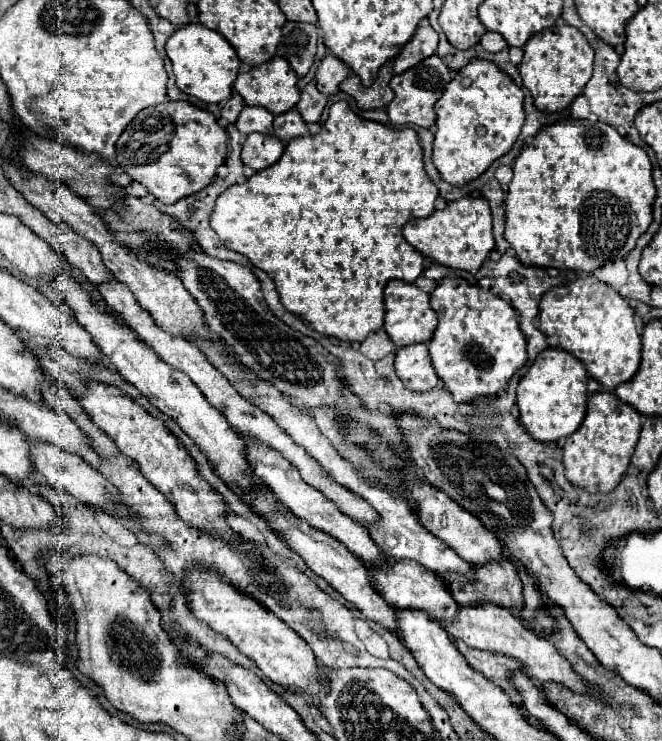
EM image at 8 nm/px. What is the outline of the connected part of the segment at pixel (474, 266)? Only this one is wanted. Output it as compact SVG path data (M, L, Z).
M463 196L455 202L449 202L443 210L435 210L427 218L409 220L403 228L403 236L411 246L415 246L433 262L475 274L495 246L491 226L491 208L487 200Z

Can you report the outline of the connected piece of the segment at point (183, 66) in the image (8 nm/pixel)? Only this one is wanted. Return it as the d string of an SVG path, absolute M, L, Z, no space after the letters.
M185 24L179 26L165 44L167 56L173 64L173 74L177 80L177 88L189 96L195 96L203 102L219 104L229 100L233 94L233 82L239 74L239 58L237 52L219 36L219 32L205 28L203 24Z

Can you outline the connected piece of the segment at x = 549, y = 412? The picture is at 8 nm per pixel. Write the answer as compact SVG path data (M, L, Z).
M545 348L533 366L519 380L517 408L525 430L539 442L557 442L573 434L585 416L587 402L587 370L583 364L561 348Z

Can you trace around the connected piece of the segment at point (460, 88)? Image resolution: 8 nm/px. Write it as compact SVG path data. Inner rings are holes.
M471 60L463 66L455 78L443 90L443 96L435 102L435 142L433 142L433 164L441 178L449 184L467 184L469 180L481 176L497 158L507 154L515 144L521 126L525 122L523 114L523 92L497 64L487 60Z

